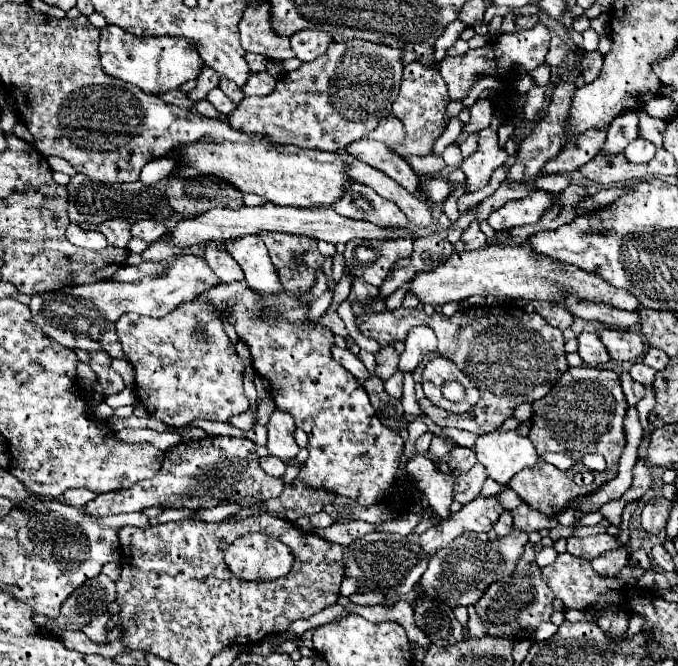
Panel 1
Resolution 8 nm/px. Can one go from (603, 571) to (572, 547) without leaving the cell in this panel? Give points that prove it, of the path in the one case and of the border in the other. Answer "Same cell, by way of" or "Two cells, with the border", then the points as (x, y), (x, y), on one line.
Two cells, with the border (591, 562), (592, 559), (596, 559), (596, 557), (599, 557), (600, 555), (602, 555), (602, 553), (607, 553), (608, 551), (621, 549), (624, 547)

